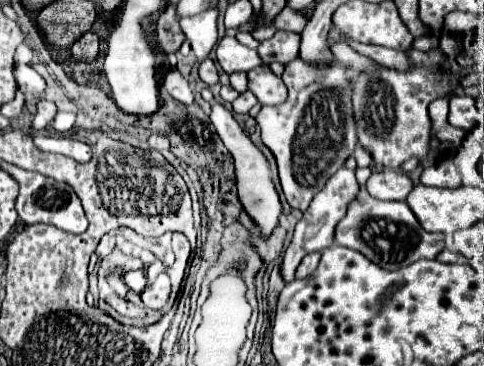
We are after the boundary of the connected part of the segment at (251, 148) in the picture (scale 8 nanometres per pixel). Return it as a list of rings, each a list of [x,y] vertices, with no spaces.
[[[213,103],[211,105],[211,123],[215,125],[215,131],[219,135],[219,139],[225,143],[225,147],[229,149],[229,153],[235,159],[235,175],[237,175],[237,191],[239,191],[239,199],[243,203],[243,207],[247,209],[247,213],[251,215],[251,219],[255,223],[261,225],[263,235],[267,237],[271,233],[271,229],[277,225],[279,217],[281,217],[281,203],[279,203],[279,195],[273,189],[271,177],[269,177],[269,167],[267,167],[267,159],[265,155],[251,143],[249,135],[239,127],[237,119],[233,117],[233,113],[221,105],[221,103]]]

